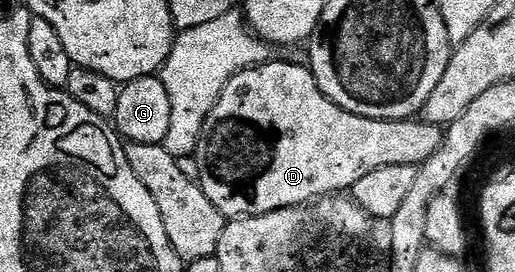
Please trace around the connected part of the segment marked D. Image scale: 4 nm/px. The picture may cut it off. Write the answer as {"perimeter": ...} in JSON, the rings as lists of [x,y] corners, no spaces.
{"perimeter":[[[269,61],[260,64],[259,67],[248,67],[244,71],[239,71],[222,89],[222,97],[218,97],[214,109],[210,109],[210,117],[206,117],[206,121],[202,125],[202,133],[198,137],[194,156],[194,164],[196,163],[194,175],[200,188],[206,193],[206,197],[210,197],[214,209],[222,212],[225,220],[231,221],[249,215],[265,215],[287,207],[302,207],[330,195],[351,192],[353,185],[361,177],[366,177],[366,173],[374,173],[374,169],[386,169],[386,165],[410,165],[417,168],[442,145],[444,131],[434,123],[424,122],[423,118],[371,119],[355,115],[338,105],[334,105],[334,101],[330,101],[330,97],[326,97],[326,93],[322,93],[322,89],[316,78],[312,76],[311,70],[303,62],[300,63]]]}

